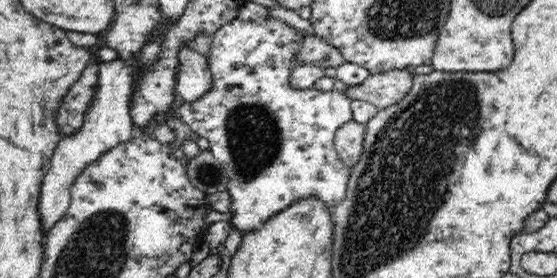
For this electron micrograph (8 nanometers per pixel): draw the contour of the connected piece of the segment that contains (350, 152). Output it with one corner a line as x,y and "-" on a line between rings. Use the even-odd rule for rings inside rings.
351,119
335,132
333,144
339,159
351,169
360,160
365,136
365,125

